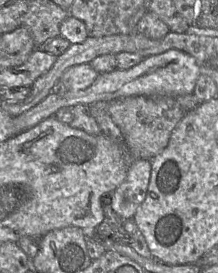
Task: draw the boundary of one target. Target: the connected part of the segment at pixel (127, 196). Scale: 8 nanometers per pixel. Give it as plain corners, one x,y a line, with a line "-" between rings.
134,159
126,179
112,192
112,208
123,219
134,218
145,200
151,178
150,160

